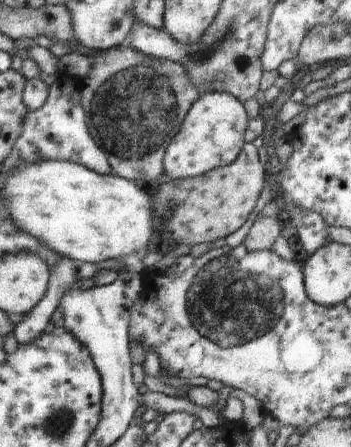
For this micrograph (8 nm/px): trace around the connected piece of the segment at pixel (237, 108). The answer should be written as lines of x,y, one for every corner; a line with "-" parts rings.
220,91
199,94
185,115
180,131
166,148
163,157
164,173
172,180
178,178
195,178
207,171
230,165
238,157
238,154
242,151
242,146
246,142
244,132
248,122
249,117
244,109
244,104
232,94

